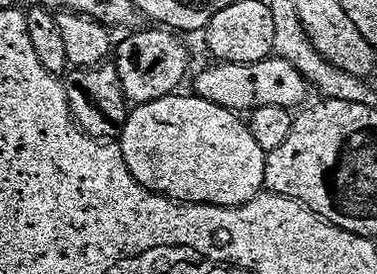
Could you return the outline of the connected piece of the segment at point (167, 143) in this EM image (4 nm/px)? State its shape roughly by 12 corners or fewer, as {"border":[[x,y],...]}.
{"border":[[190,94],[135,105],[134,179],[186,204],[249,202],[267,151],[237,113]]}

